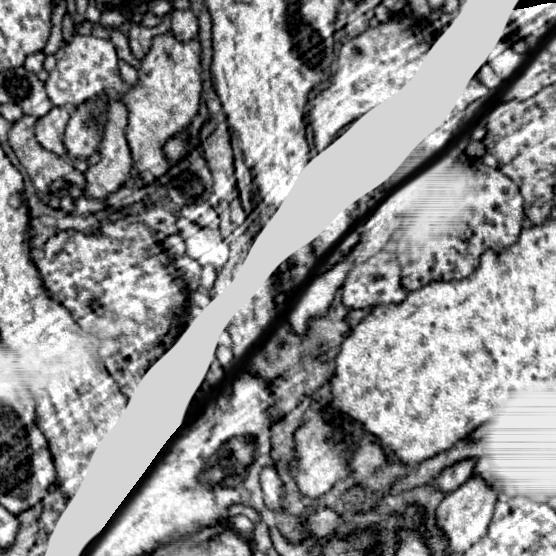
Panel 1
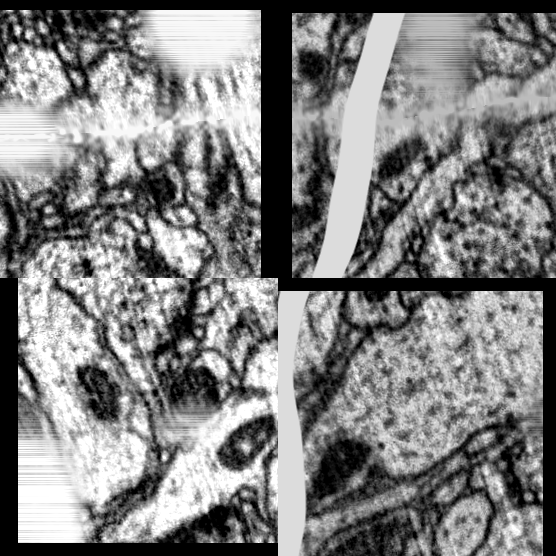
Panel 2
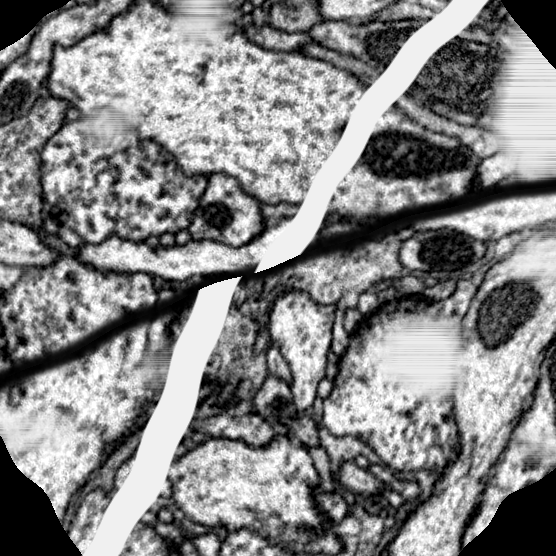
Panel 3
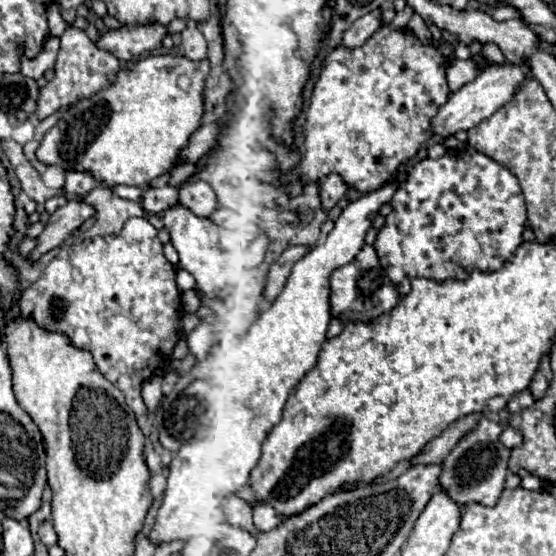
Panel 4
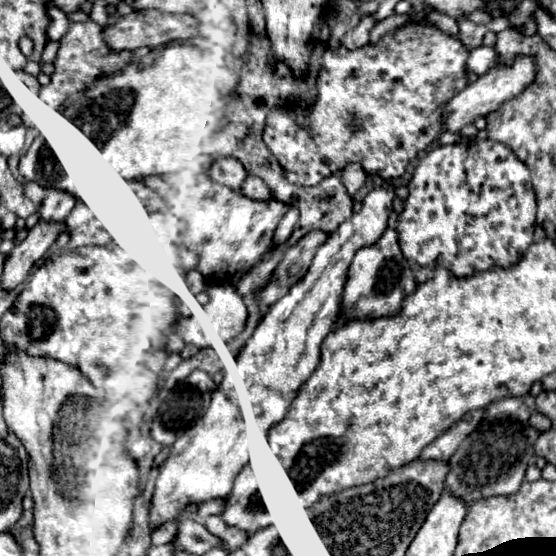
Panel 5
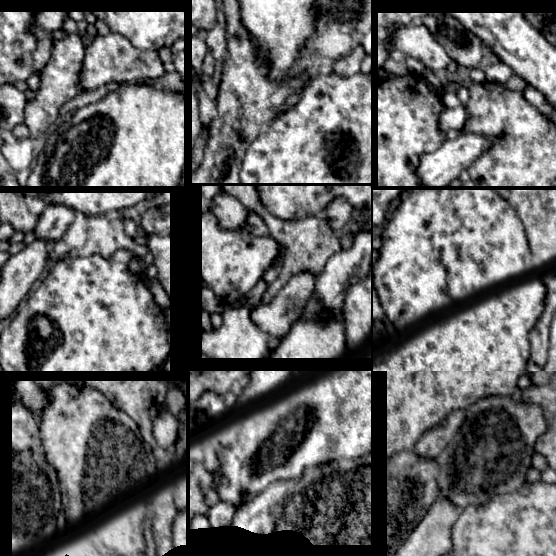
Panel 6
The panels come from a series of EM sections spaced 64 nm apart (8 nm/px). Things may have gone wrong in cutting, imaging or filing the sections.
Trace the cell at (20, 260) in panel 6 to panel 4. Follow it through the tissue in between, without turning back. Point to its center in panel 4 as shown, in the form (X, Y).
(67, 219)

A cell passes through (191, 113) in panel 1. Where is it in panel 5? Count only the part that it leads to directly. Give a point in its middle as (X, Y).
(143, 122)

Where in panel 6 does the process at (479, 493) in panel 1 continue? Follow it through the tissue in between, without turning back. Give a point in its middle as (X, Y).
(433, 539)

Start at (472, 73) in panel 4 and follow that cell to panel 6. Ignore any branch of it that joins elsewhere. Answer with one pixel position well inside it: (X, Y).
(452, 119)

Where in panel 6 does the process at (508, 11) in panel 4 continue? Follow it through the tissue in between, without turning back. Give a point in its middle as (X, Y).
(499, 74)

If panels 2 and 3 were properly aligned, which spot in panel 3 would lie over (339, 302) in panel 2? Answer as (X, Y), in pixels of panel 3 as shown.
(248, 244)

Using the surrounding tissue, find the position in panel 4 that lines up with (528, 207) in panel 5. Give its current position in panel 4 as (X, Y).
(517, 214)

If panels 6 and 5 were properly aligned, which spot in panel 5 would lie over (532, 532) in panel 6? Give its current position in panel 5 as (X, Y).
(530, 532)

